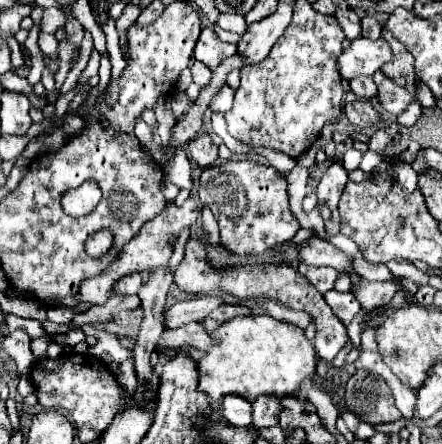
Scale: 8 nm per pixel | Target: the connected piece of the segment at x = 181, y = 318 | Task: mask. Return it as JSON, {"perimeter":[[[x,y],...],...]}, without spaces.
{"perimeter":[[[202,295],[202,299],[186,299],[172,303],[164,311],[164,327],[174,329],[182,327],[192,321],[202,321],[210,311],[214,311],[218,305],[222,305],[224,299],[210,299],[210,295]]]}

